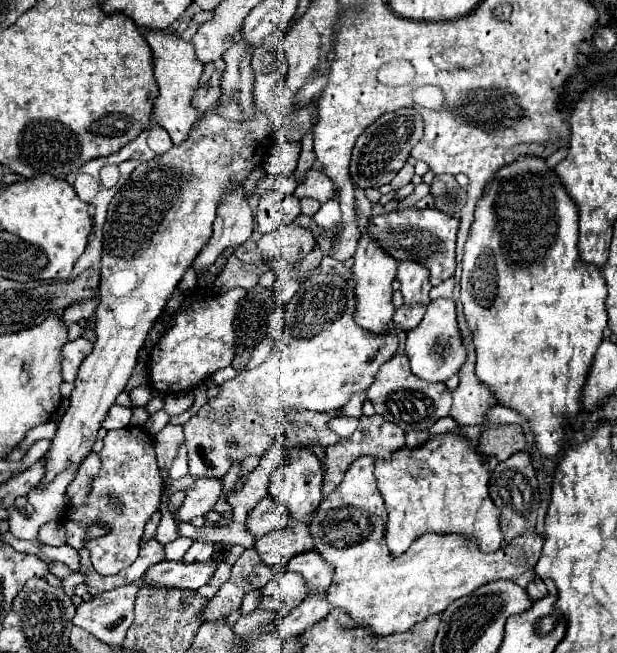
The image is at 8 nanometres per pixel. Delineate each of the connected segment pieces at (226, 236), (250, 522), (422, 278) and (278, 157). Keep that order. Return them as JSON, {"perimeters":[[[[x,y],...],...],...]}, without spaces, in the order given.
{"perimeters":[[[[231,192],[231,196],[227,196],[219,208],[209,244],[195,258],[191,268],[197,274],[207,272],[209,266],[213,266],[227,248],[237,248],[247,242],[253,234],[253,228],[253,214],[245,200],[245,192]]],[[[269,494],[255,506],[255,510],[247,516],[247,530],[253,538],[261,538],[277,528],[283,528],[287,524],[287,512],[275,504],[275,500],[269,498]]],[[[399,264],[397,280],[401,282],[403,304],[413,306],[413,304],[431,302],[431,298],[429,298],[429,290],[431,290],[429,276],[421,264]]],[[[299,142],[275,144],[263,160],[263,170],[273,176],[291,176],[297,168],[299,152],[301,152]]]]}

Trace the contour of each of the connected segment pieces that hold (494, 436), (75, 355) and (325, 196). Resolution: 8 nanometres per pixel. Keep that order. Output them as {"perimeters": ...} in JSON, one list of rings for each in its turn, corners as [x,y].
{"perimeters":[[[[505,424],[499,428],[487,428],[477,444],[477,452],[493,456],[499,462],[521,452],[525,448],[525,434],[519,424]]],[[[77,338],[75,342],[67,342],[61,352],[61,374],[65,382],[75,380],[75,372],[79,370],[79,364],[85,360],[87,352],[91,352],[91,342],[85,338]]],[[[309,170],[307,176],[305,176],[305,182],[301,182],[293,196],[297,198],[313,198],[313,200],[319,200],[319,202],[325,202],[331,198],[335,186],[331,182],[329,176],[325,176],[321,170]]]]}

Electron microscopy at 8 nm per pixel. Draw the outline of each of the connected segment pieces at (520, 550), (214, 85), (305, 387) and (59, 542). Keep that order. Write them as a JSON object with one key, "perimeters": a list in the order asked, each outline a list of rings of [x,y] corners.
{"perimeters":[[[[357,458],[343,474],[341,484],[319,504],[311,524],[309,532],[315,542],[315,550],[319,556],[333,564],[333,582],[327,590],[327,602],[335,608],[347,610],[347,614],[353,618],[353,622],[361,628],[369,628],[377,636],[385,634],[401,634],[407,632],[413,624],[425,620],[431,614],[441,614],[453,600],[471,594],[479,586],[493,582],[493,580],[515,580],[521,574],[533,570],[537,560],[541,558],[543,538],[537,532],[527,532],[527,536],[519,536],[519,540],[513,540],[511,544],[505,544],[501,552],[483,554],[475,548],[475,540],[463,540],[459,536],[439,536],[439,534],[427,534],[415,540],[411,548],[399,556],[391,558],[389,548],[385,544],[385,502],[377,490],[373,468],[375,458]]],[[[215,72],[215,74],[211,76],[211,80],[195,92],[195,96],[193,96],[193,100],[191,100],[191,106],[193,106],[199,114],[203,114],[207,108],[211,108],[211,106],[219,100],[219,96],[221,96],[219,84],[221,84],[221,76],[219,76],[219,72]]],[[[329,274],[309,276],[285,312],[285,332],[279,342],[275,342],[269,358],[257,368],[239,372],[233,380],[219,386],[219,394],[195,412],[183,426],[189,474],[195,478],[217,478],[223,480],[233,464],[243,462],[247,456],[263,456],[275,442],[277,434],[283,432],[281,418],[289,410],[313,410],[331,412],[341,408],[349,396],[357,390],[367,390],[381,364],[385,364],[397,350],[397,338],[391,332],[369,334],[359,328],[353,320],[353,288],[347,280],[329,280]]],[[[49,522],[49,524],[41,526],[37,538],[49,546],[63,546],[63,544],[67,544],[67,530],[59,522]]]]}

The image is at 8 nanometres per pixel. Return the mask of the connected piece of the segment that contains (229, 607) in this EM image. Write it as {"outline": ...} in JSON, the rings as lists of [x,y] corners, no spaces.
{"outline":[[[245,550],[241,558],[233,564],[229,580],[219,588],[219,592],[207,600],[199,612],[201,622],[219,622],[233,610],[239,610],[245,594],[261,590],[273,578],[273,568],[259,560],[255,550]]]}

